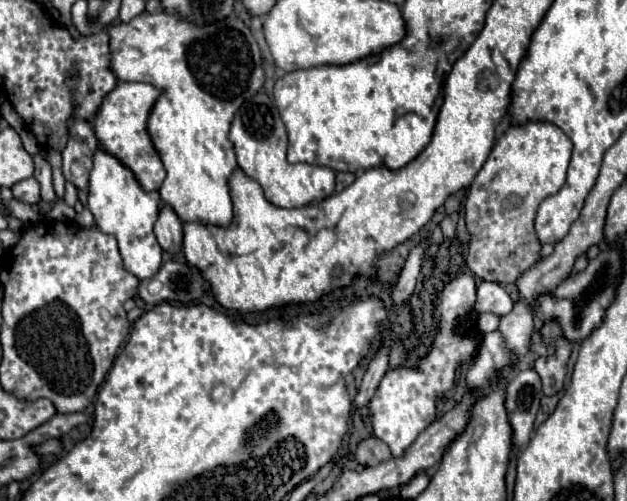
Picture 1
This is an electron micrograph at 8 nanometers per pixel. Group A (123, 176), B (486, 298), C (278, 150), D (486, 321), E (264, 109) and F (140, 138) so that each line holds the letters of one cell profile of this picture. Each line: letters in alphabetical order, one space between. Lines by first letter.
A
B
C E
D
F

